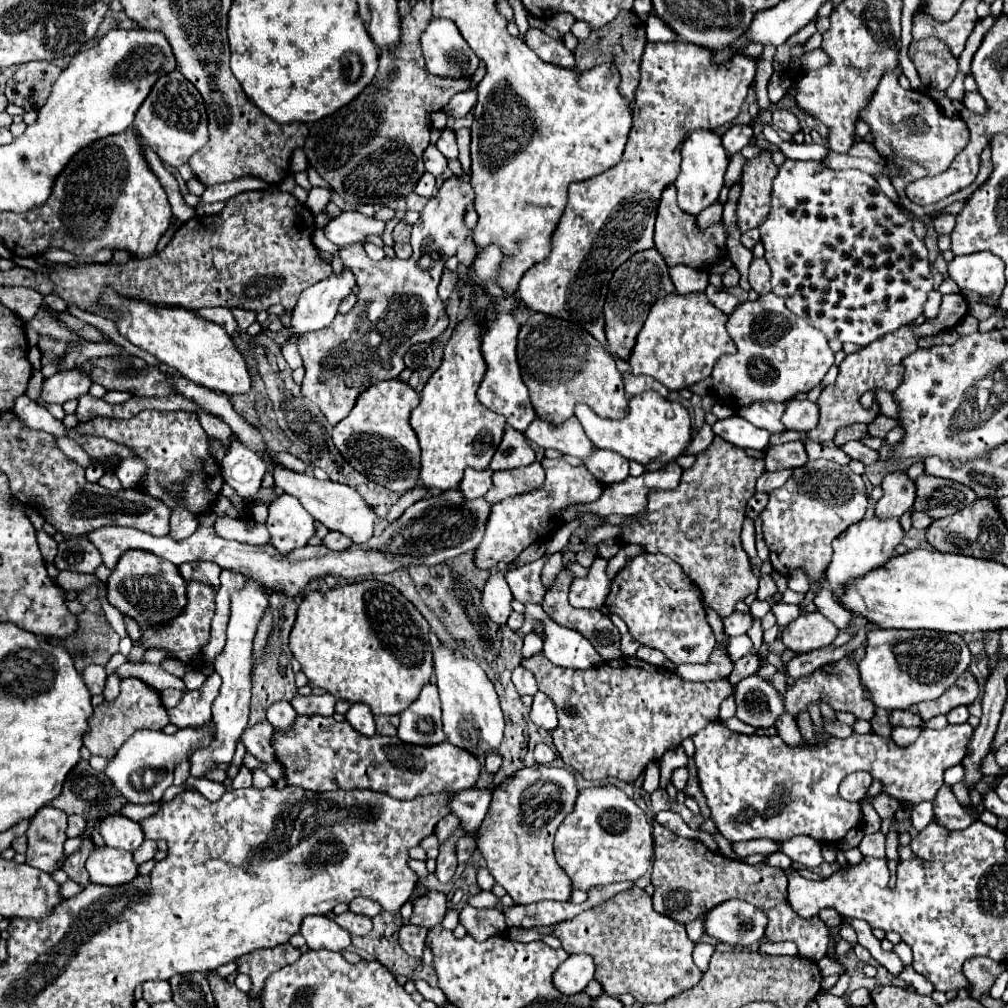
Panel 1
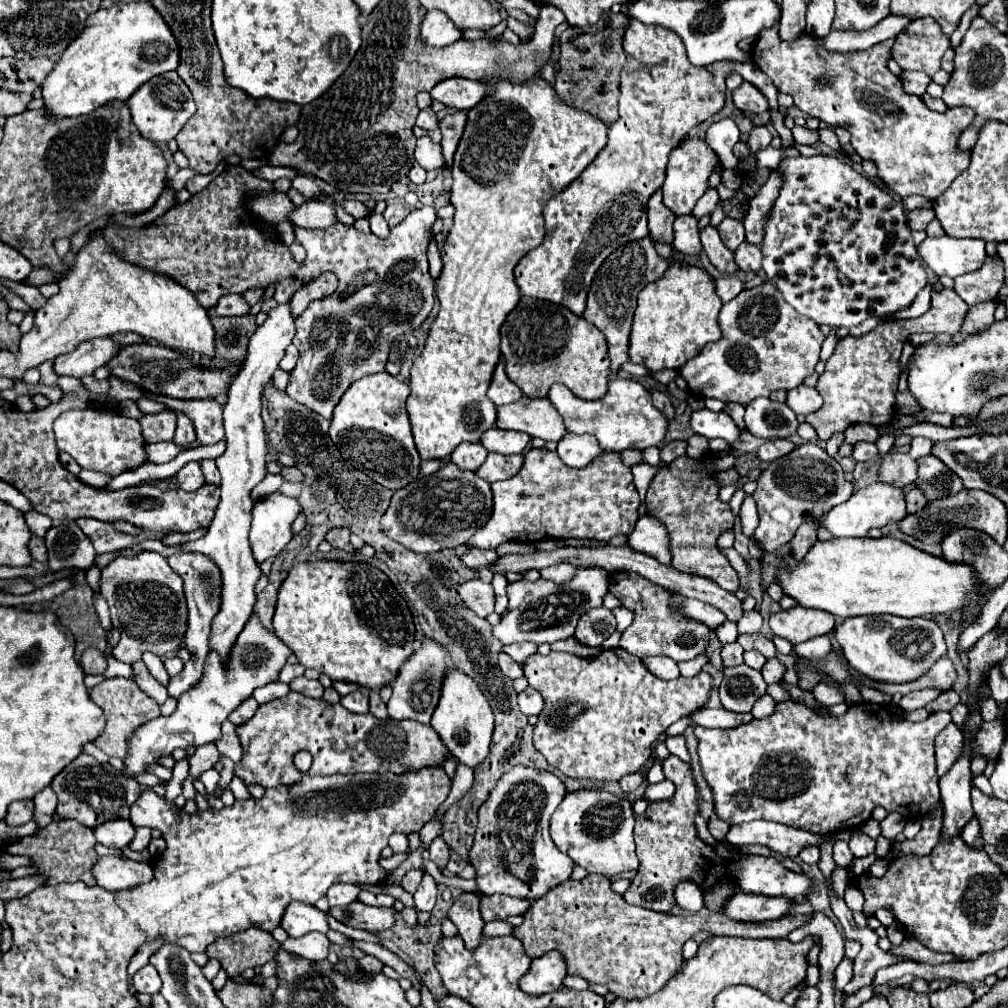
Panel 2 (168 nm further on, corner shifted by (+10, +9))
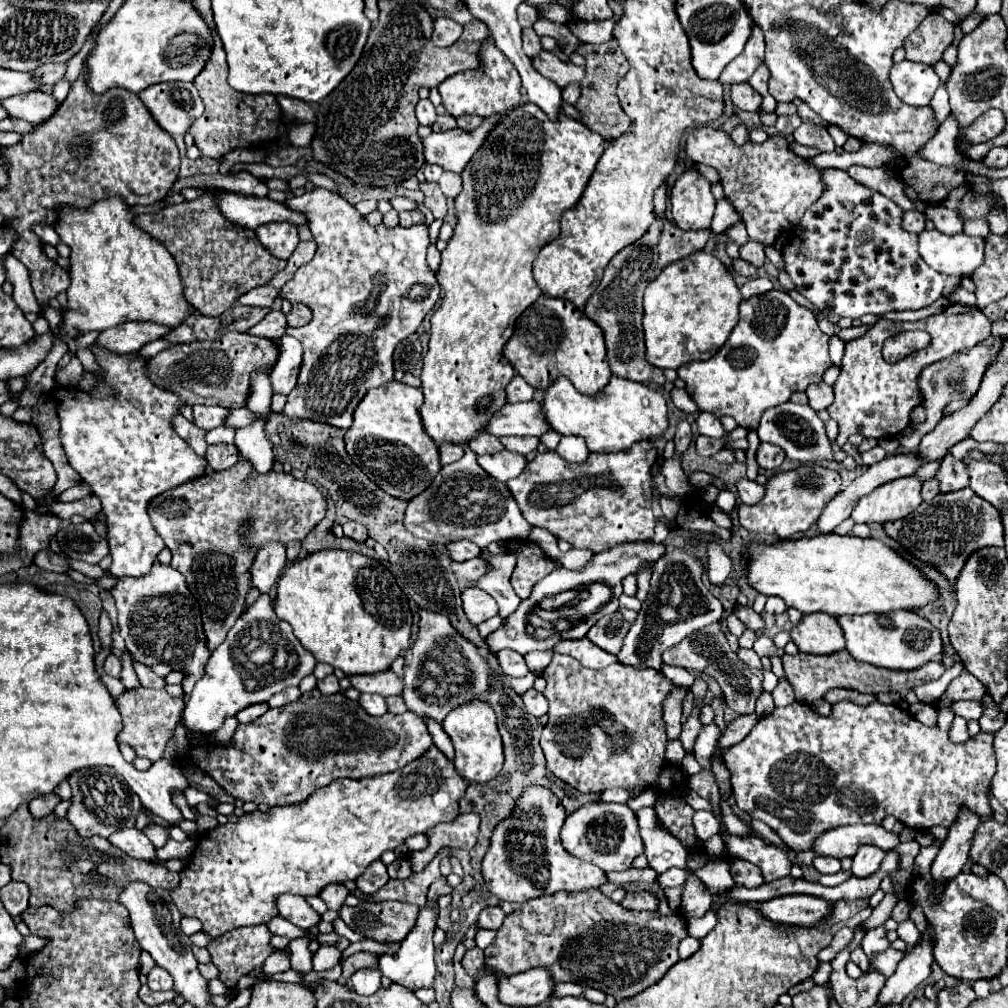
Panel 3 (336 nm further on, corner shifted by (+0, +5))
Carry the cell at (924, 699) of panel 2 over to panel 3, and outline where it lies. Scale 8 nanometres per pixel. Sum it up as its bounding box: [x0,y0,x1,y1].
[946,672,986,702]

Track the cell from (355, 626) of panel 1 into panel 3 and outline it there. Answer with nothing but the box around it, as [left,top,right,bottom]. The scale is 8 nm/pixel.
[274,548,412,676]

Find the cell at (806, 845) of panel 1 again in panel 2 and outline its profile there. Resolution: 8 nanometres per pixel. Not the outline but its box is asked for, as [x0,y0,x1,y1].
[798,846,820,864]

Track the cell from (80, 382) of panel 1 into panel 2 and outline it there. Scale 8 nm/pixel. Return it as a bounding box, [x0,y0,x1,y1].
[54,338,118,376]

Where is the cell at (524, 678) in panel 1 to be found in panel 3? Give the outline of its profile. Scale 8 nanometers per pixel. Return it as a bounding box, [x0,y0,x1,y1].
[496,650,528,676]

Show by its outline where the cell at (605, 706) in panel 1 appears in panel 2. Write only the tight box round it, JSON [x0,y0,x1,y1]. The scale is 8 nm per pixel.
[524,648,714,780]

